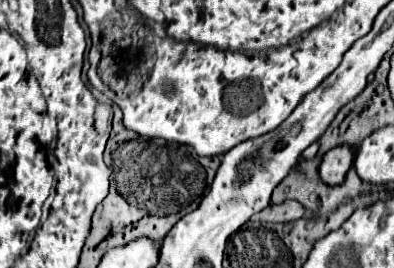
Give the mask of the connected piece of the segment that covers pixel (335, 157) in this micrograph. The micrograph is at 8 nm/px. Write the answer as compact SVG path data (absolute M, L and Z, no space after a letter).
M340 145L334 147L330 151L326 151L322 155L322 163L320 163L320 177L324 183L330 185L340 185L348 173L348 169L354 163L354 147L350 145Z

